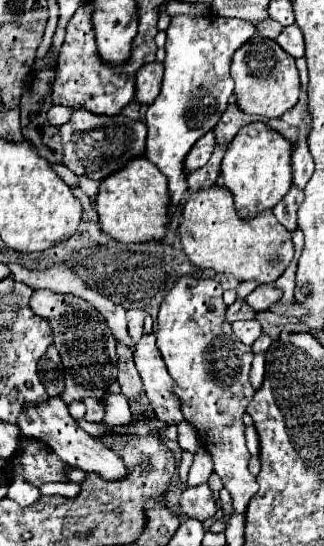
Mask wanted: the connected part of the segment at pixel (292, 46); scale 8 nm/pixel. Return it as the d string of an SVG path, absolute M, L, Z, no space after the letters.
M289 25L281 31L277 37L277 43L293 57L303 57L305 55L305 45L303 45L303 33L297 25Z

